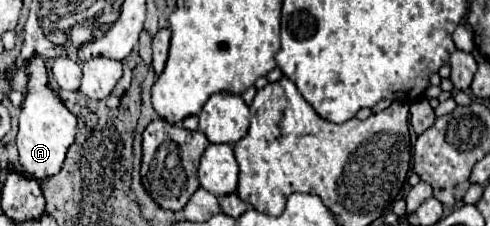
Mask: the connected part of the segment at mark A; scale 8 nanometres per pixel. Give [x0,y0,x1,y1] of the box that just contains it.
[17,56,77,182]

